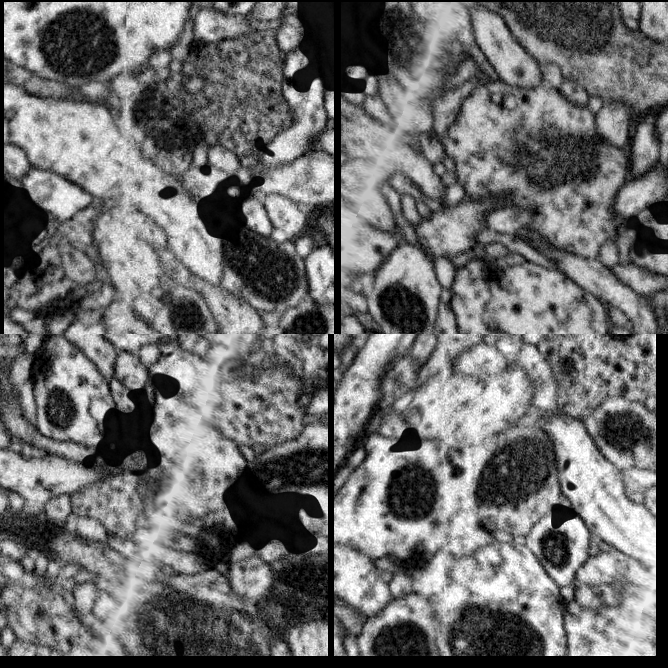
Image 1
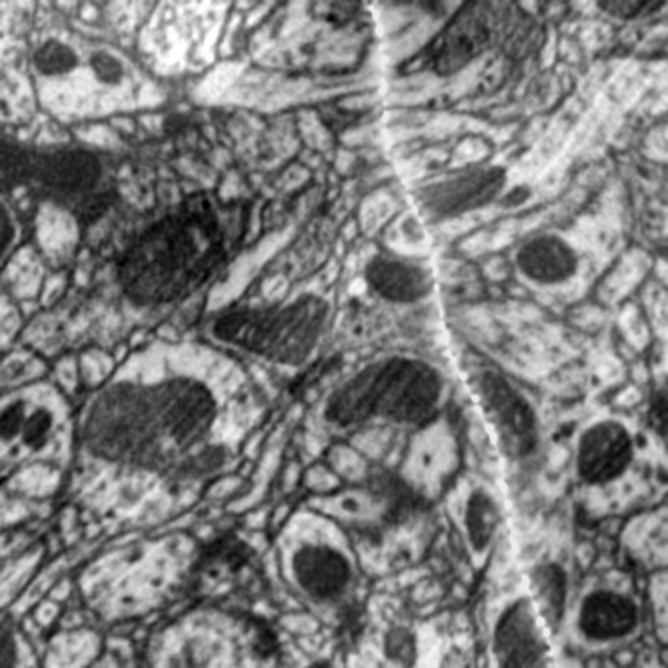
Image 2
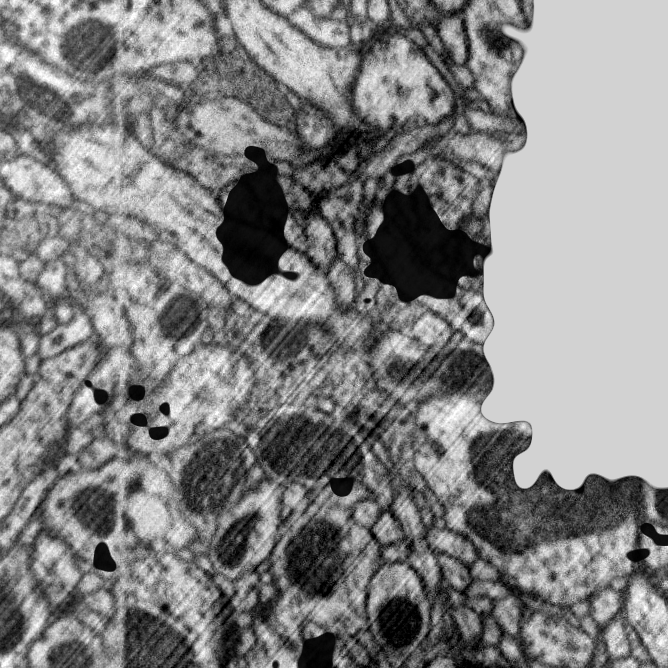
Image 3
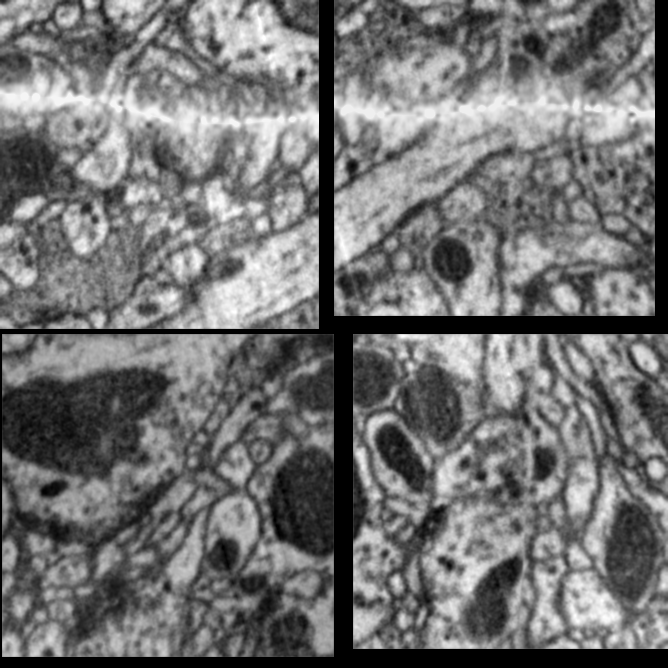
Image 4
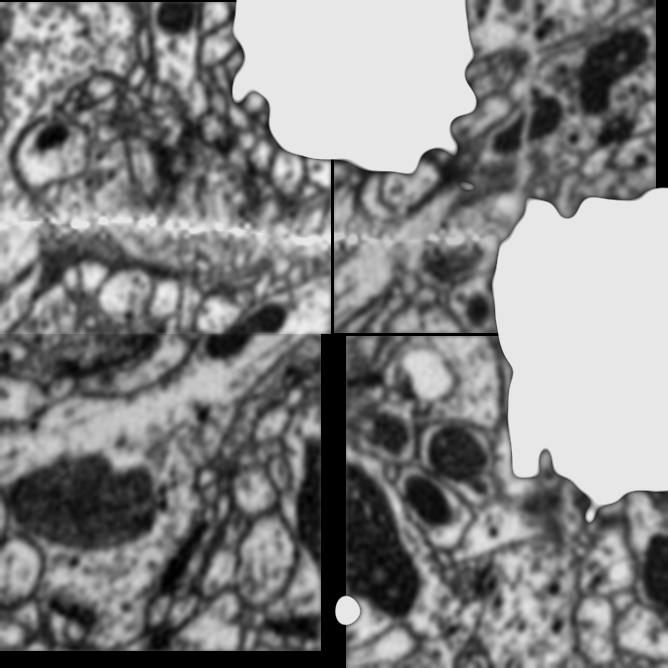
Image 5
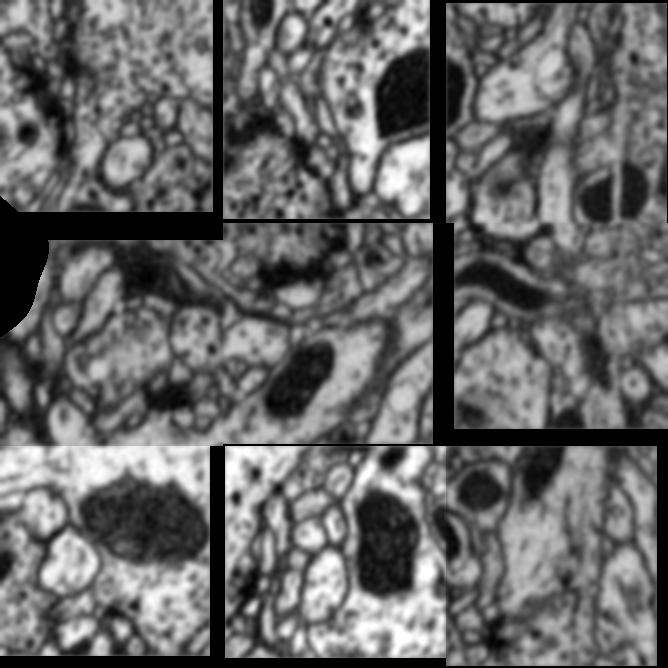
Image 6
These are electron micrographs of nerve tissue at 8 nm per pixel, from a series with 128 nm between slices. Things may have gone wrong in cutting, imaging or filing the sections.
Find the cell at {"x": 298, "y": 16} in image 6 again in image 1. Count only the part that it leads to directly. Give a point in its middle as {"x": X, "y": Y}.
{"x": 130, "y": 374}

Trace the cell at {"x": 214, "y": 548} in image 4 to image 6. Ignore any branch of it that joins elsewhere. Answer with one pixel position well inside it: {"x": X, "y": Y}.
{"x": 325, "y": 583}

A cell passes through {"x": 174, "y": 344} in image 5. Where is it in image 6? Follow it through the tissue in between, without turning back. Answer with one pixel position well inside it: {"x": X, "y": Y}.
{"x": 159, "y": 438}

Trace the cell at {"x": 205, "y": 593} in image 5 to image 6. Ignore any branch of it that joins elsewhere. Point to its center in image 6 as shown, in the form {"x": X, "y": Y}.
{"x": 288, "y": 598}

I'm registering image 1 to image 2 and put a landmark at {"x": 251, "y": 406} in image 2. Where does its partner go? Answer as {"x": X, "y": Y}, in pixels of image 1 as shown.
{"x": 440, "y": 131}

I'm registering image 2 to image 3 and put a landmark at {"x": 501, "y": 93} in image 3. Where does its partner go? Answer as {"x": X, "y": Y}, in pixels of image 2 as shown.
{"x": 206, "y": 27}

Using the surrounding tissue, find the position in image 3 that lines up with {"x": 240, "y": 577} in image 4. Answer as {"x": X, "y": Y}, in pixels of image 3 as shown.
{"x": 383, "y": 638}

